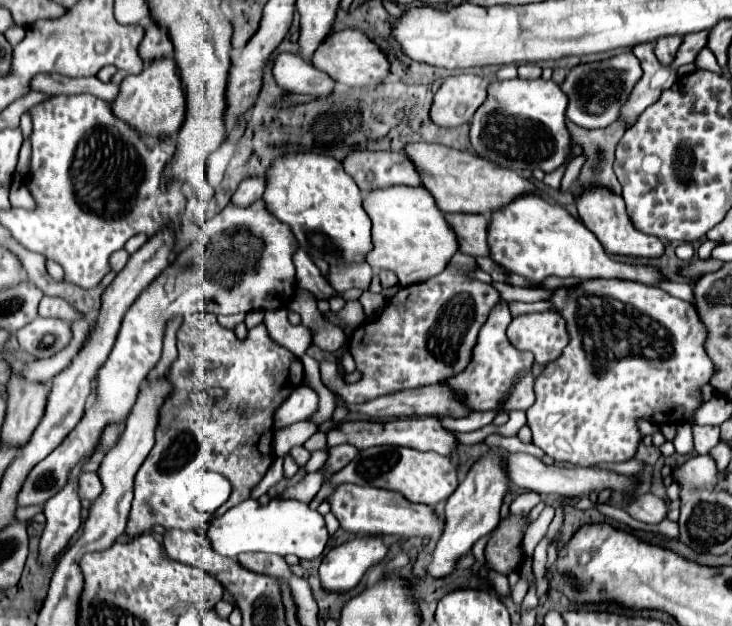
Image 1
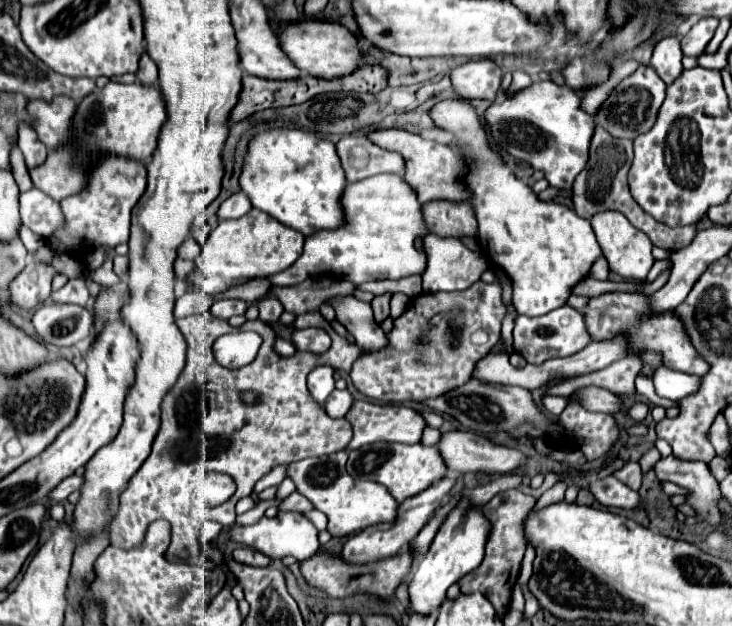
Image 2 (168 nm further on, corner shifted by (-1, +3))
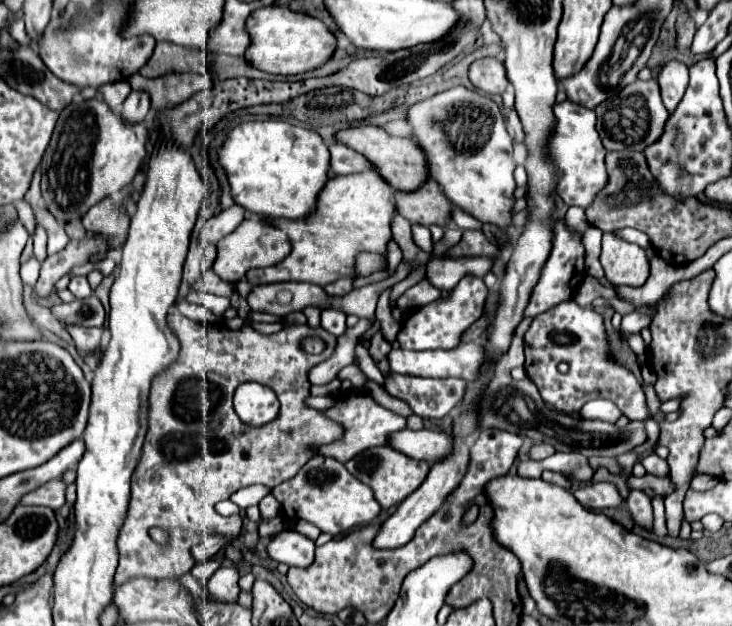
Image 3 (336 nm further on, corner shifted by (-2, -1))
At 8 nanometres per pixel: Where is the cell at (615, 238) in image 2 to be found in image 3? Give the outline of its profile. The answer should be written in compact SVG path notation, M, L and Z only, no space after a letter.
M603 233L601 265L609 283L617 287L639 287L649 277L649 259L645 249L617 237L615 233Z

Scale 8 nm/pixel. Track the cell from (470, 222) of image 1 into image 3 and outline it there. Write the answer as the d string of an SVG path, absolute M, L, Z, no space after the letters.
M427 179L425 187L421 187L421 191L415 191L413 195L395 193L395 205L397 213L403 215L409 223L419 223L425 227L447 227L453 211L451 201L445 197L435 179Z

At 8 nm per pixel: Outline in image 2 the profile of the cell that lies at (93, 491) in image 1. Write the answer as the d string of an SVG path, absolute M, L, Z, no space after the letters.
M70 475L68 479L64 479L58 487L54 487L54 491L52 491L52 495L48 495L50 499L54 499L54 501L64 501L72 491L76 491L76 489L80 489L80 485L82 485L82 477L80 475Z

